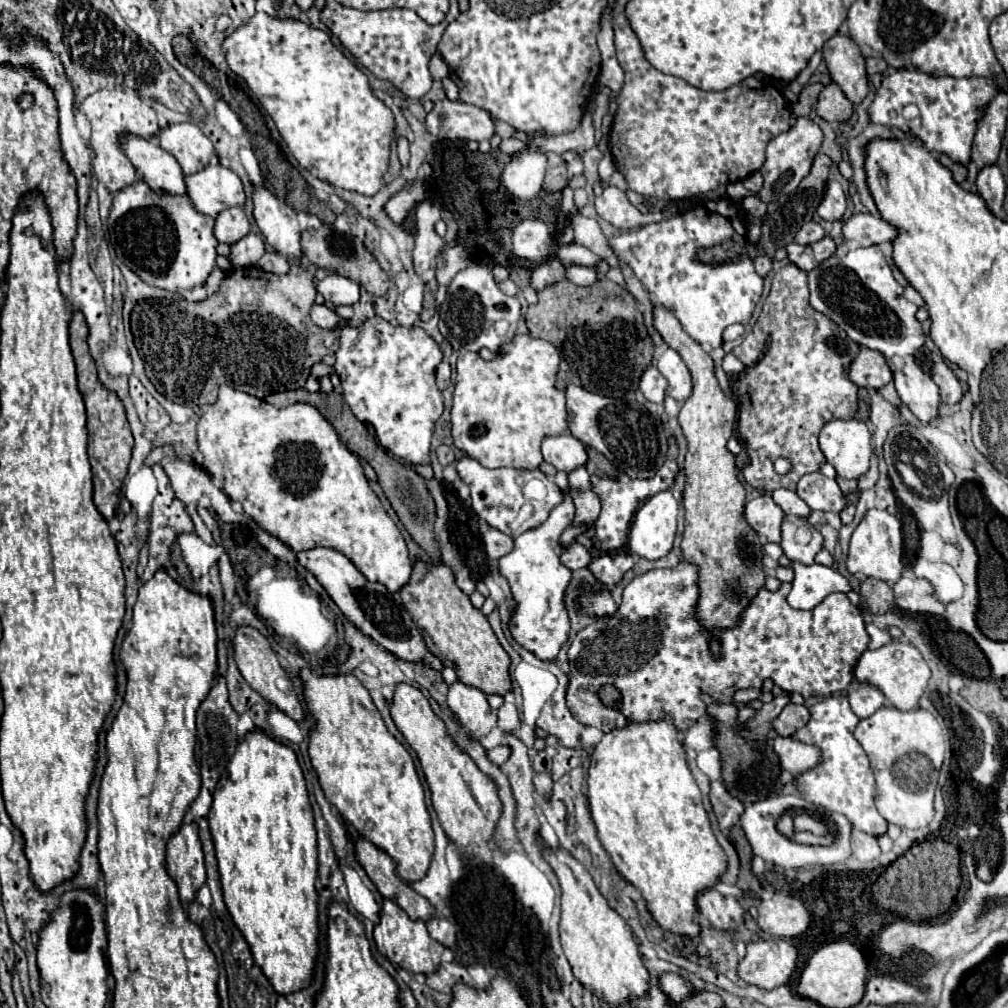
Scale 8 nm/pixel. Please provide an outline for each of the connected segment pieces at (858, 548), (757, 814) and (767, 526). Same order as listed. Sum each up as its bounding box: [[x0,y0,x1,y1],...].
[[847,509,903,583],[741,795,851,869],[743,495,783,543]]

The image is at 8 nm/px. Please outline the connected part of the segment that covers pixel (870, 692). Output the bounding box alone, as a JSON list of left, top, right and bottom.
[849,683,885,719]

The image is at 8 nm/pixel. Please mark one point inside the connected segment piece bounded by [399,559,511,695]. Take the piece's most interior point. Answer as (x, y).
(457, 633)

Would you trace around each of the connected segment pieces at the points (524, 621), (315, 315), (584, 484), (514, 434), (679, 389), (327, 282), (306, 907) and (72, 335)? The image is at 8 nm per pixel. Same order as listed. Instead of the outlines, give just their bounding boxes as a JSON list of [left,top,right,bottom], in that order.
[[499,493,575,661],[311,305,349,329],[569,467,591,489],[451,335,567,469],[655,349,691,403],[317,273,359,305],[209,731,319,995],[69,311,133,521]]

